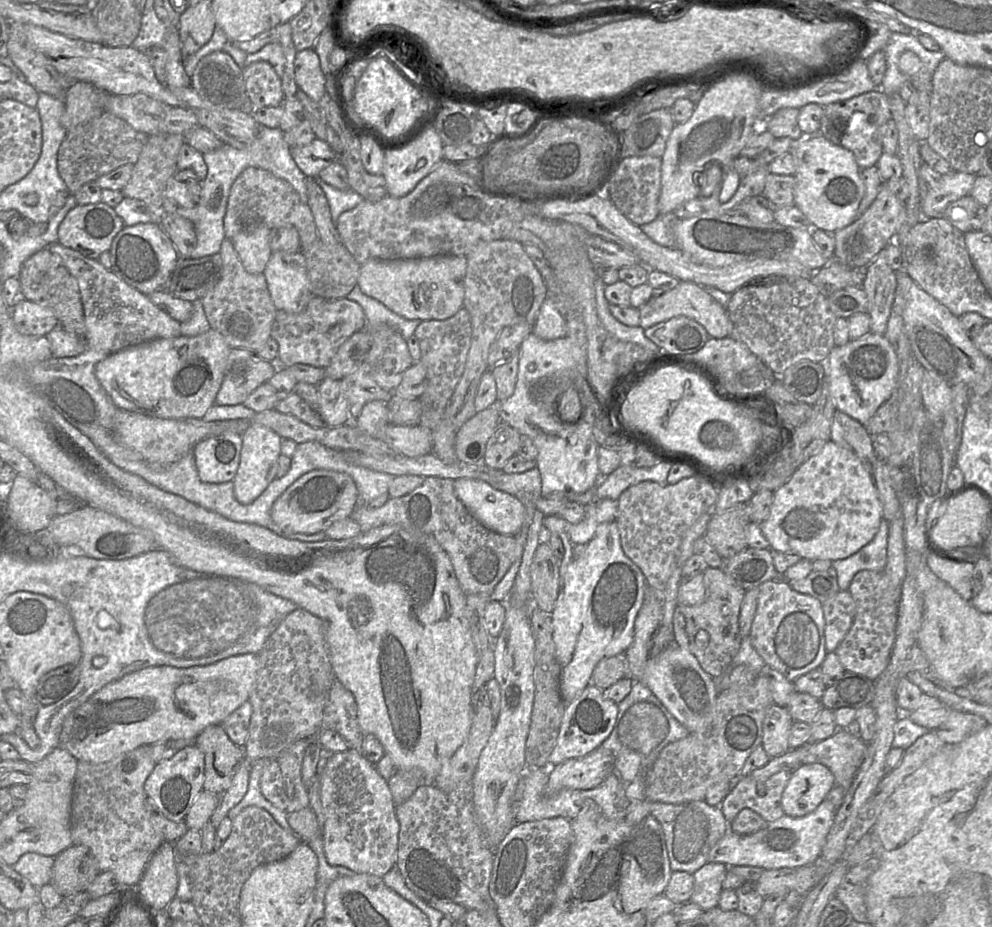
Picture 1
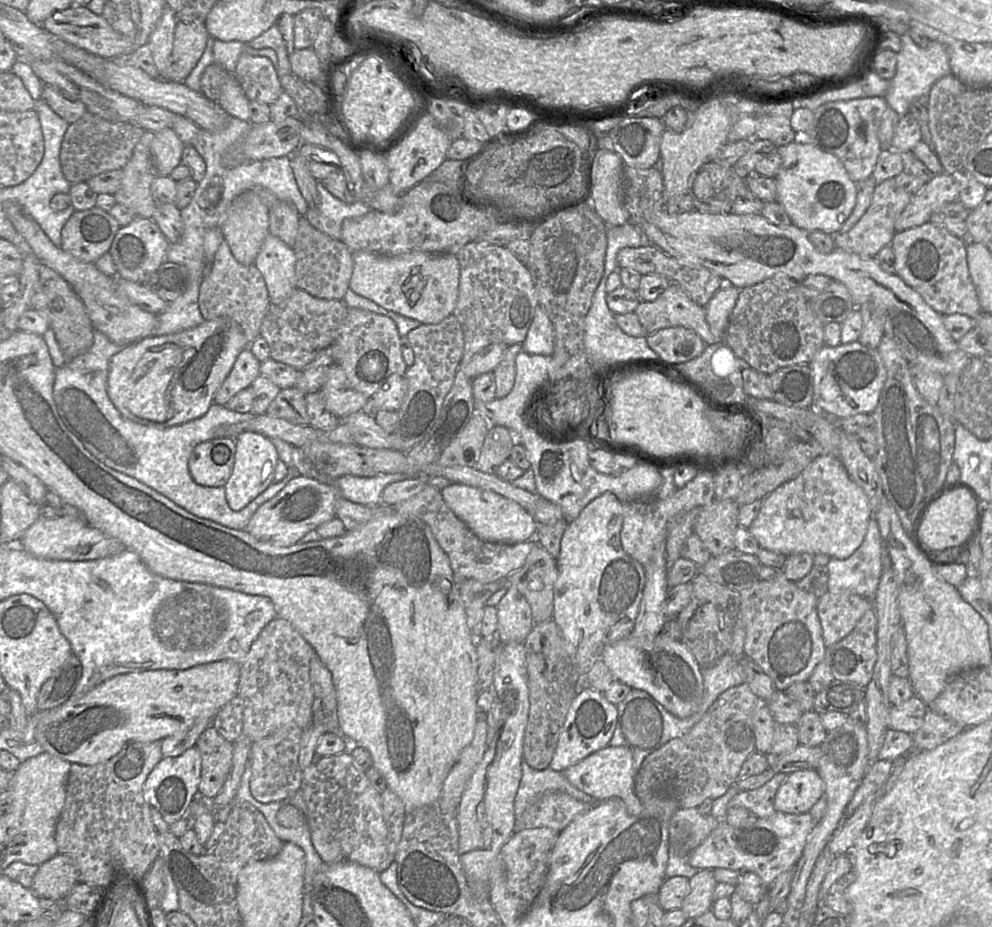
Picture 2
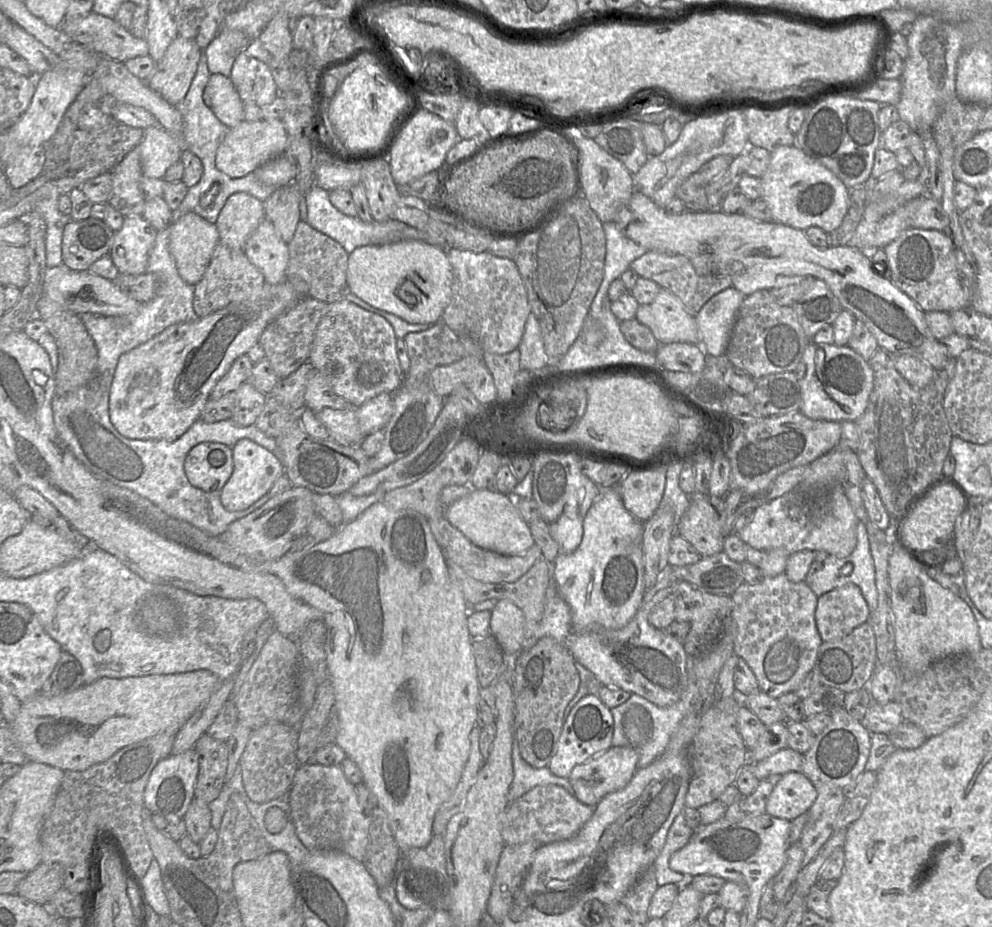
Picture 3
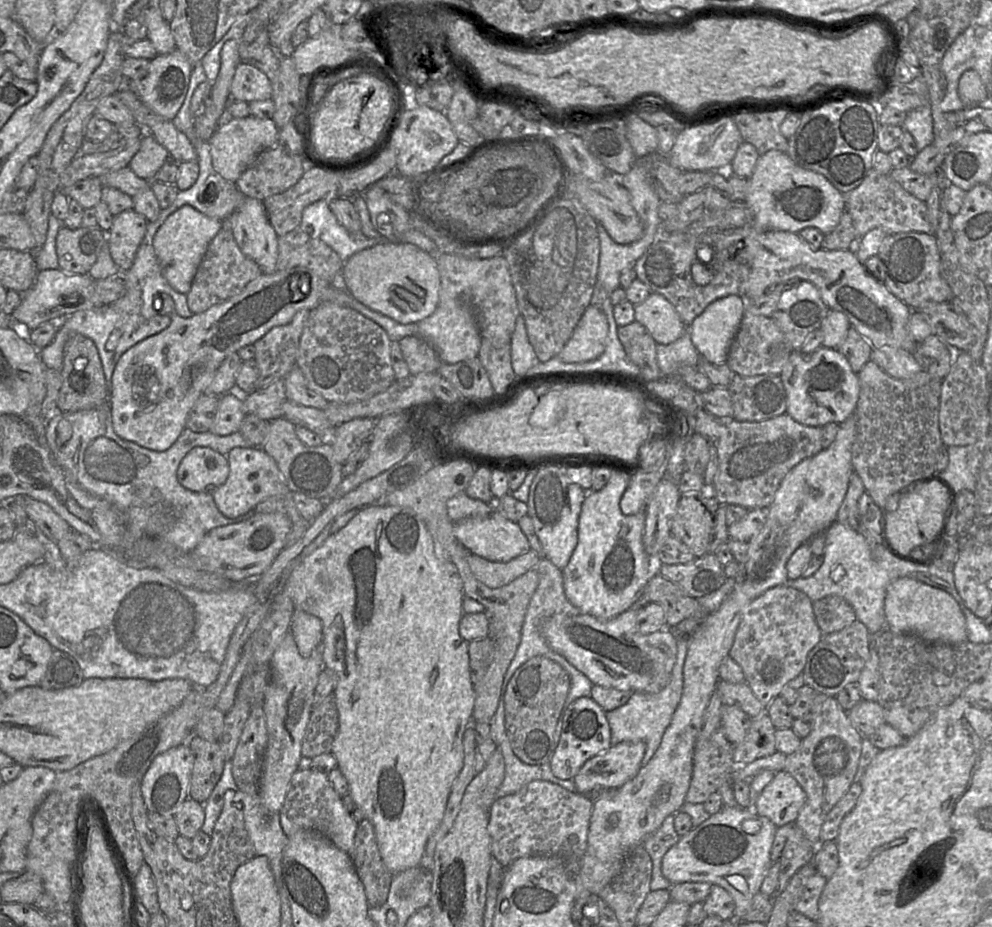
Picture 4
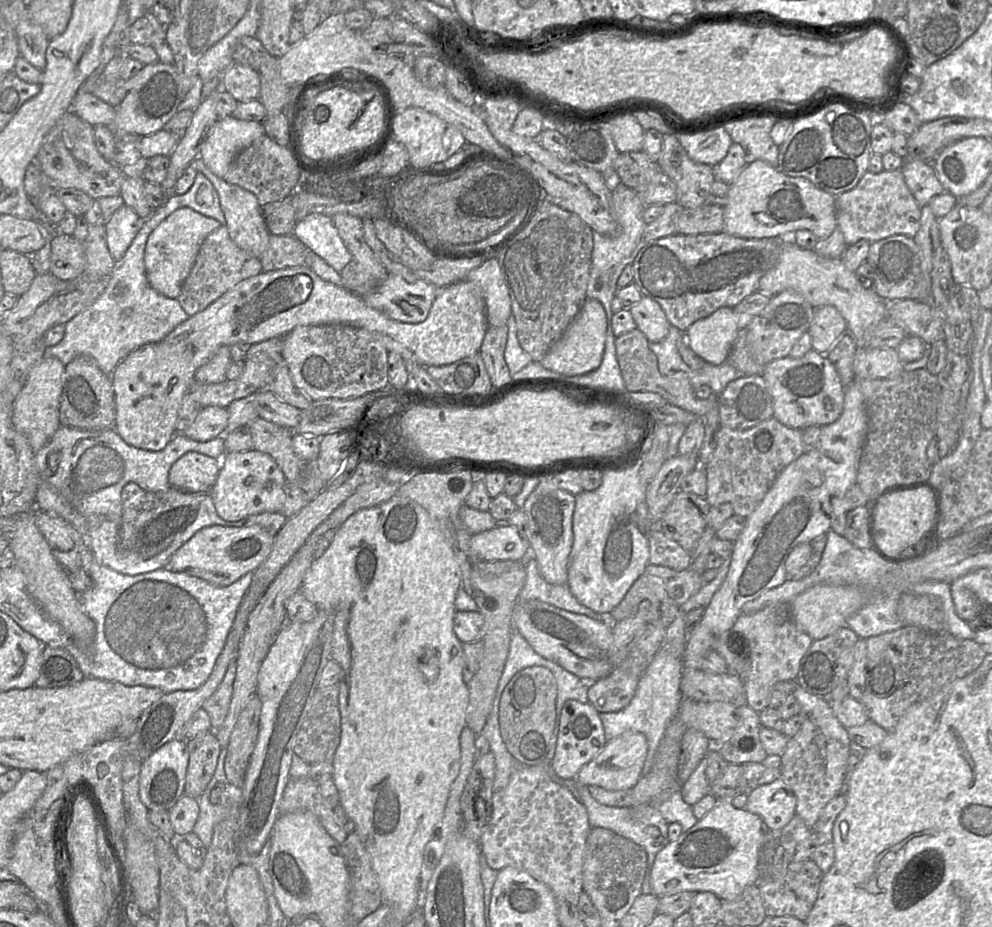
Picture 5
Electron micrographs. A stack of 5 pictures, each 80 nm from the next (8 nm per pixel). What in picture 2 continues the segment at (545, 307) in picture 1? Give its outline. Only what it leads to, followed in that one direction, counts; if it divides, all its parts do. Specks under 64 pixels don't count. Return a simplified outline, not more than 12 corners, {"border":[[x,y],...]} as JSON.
{"border":[[539,305],[522,342],[532,355],[551,355],[554,327]]}

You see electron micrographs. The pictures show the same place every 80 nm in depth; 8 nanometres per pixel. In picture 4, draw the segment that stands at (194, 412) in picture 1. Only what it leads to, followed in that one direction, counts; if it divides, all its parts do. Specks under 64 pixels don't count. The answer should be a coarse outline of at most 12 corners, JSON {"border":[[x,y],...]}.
{"border":[[307,270],[238,294],[119,358],[115,433],[167,450],[223,360],[349,291]]}

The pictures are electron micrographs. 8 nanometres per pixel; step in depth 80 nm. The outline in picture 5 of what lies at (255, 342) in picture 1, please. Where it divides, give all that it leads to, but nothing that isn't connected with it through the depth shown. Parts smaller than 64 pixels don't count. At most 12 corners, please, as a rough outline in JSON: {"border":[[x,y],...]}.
{"border":[[221,225],[176,298],[188,316],[262,272]]}

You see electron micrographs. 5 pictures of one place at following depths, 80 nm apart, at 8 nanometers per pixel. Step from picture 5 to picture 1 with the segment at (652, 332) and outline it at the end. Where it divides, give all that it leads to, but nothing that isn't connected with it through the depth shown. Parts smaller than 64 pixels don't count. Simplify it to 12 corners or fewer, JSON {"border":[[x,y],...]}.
{"border":[[680,281],[638,310],[644,330],[673,317],[710,338],[732,333],[726,306],[705,287]]}

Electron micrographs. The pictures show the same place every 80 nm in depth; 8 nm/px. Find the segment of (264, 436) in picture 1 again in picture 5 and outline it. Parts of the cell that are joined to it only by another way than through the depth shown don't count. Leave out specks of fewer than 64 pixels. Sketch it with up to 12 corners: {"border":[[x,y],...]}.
{"border":[[259,450],[225,453],[209,494],[238,521],[279,512],[285,477]]}

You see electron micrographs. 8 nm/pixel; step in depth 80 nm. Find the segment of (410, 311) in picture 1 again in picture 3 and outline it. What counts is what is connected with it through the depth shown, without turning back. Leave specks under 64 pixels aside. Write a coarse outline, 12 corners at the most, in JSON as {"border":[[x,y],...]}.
{"border":[[418,240],[357,247],[347,286],[408,323],[452,296],[446,250]]}

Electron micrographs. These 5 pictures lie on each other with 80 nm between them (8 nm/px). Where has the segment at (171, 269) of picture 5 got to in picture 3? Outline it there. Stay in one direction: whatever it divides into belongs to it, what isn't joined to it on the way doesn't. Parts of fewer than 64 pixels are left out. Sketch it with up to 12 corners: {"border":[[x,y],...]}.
{"border":[[194,212],[171,223],[169,251],[187,284],[200,281],[219,241]]}

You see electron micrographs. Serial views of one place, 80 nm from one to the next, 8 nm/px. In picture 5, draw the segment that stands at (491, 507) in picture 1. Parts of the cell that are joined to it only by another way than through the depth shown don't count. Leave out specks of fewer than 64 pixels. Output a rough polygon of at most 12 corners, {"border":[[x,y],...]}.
{"border":[[497,523],[473,534],[471,548],[486,561],[522,561],[529,542]]}

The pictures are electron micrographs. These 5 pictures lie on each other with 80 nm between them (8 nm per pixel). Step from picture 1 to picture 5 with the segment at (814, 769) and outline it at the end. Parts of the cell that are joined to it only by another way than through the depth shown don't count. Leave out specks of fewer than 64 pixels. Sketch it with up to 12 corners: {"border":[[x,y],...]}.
{"border":[[782,776],[748,792],[745,809],[768,832],[796,815],[797,799]]}

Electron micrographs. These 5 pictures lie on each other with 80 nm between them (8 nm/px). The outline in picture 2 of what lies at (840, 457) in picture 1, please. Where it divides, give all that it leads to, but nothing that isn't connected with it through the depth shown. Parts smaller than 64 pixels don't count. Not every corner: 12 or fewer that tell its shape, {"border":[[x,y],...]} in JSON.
{"border":[[833,454],[762,499],[763,549],[846,559],[869,499]]}

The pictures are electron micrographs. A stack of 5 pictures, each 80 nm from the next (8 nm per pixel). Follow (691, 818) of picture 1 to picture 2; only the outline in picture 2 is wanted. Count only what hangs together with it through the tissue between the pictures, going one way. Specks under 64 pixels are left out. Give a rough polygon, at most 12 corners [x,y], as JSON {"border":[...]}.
{"border":[[678,808],[668,827],[665,877],[690,879],[690,854],[722,820]]}

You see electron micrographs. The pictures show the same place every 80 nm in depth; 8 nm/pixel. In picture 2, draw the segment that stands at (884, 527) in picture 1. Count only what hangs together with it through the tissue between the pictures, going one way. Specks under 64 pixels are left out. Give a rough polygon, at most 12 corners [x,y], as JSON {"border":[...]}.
{"border":[[871,518],[848,558],[830,558],[828,592],[873,600],[885,543]]}

